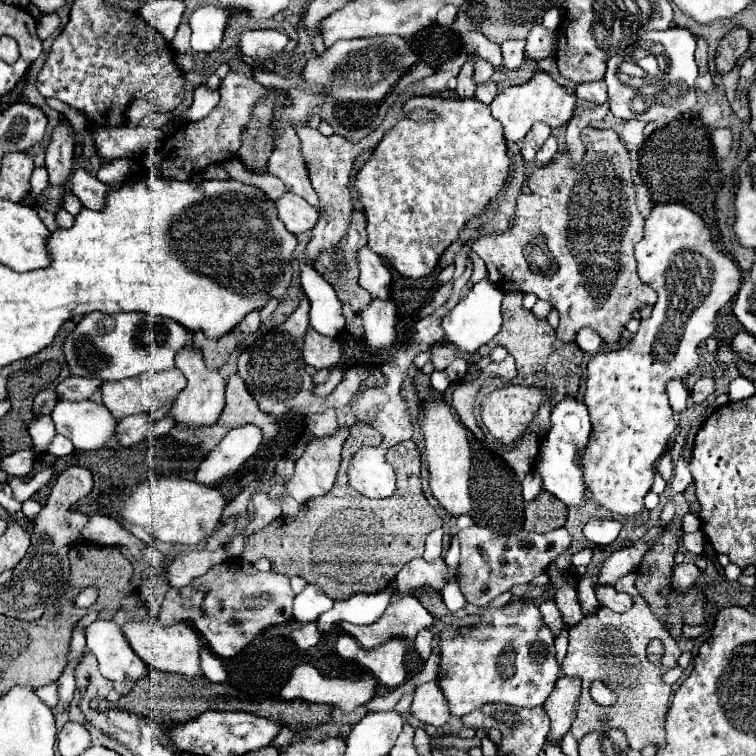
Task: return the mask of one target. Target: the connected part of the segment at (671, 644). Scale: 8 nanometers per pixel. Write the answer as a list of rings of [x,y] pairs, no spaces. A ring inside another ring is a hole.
[[[628,574],[620,578],[614,586],[618,592],[626,592],[632,596],[634,606],[624,612],[612,612],[606,606],[600,606],[592,616],[584,616],[580,624],[570,628],[570,644],[568,652],[562,660],[562,672],[566,676],[580,676],[582,678],[582,694],[576,712],[576,720],[572,724],[572,734],[576,740],[590,732],[604,730],[600,724],[602,714],[610,714],[612,728],[620,728],[632,750],[642,750],[646,744],[662,746],[664,744],[664,718],[666,718],[666,704],[670,698],[672,688],[662,682],[662,672],[676,666],[678,656],[682,654],[678,642],[672,638],[670,630],[660,624],[656,614],[648,608],[648,602],[640,596],[634,586],[636,574]],[[658,638],[664,644],[664,654],[660,664],[654,664],[646,656],[646,646],[650,640]],[[594,680],[604,682],[608,688],[618,692],[618,700],[614,706],[600,706],[590,698],[590,684]]]

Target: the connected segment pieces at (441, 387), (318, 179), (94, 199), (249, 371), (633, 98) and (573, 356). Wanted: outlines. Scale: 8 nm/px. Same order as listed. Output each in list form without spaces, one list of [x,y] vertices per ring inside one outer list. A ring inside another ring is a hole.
[[[434,370],[430,380],[432,380],[432,388],[438,390],[438,392],[444,392],[450,386],[450,380],[448,380],[446,372],[442,372],[442,370]]]
[[[298,124],[296,132],[302,140],[302,152],[308,164],[308,172],[310,172],[310,180],[312,186],[320,198],[320,206],[318,206],[318,224],[312,228],[312,236],[310,242],[306,244],[306,260],[314,262],[316,256],[320,256],[320,252],[334,248],[340,238],[344,236],[348,222],[350,222],[350,212],[352,212],[352,196],[350,196],[350,170],[352,170],[352,162],[356,160],[356,156],[362,150],[374,150],[376,144],[382,140],[384,132],[378,132],[380,128],[376,128],[370,136],[366,136],[364,140],[360,140],[358,144],[348,142],[342,136],[322,136],[318,130],[312,130],[306,124]]]
[[[76,168],[70,176],[70,188],[80,198],[80,202],[90,210],[100,210],[104,206],[104,198],[108,186],[102,184],[96,176],[88,174],[82,168]]]
[[[302,292],[298,308],[288,316],[284,324],[274,328],[272,332],[262,334],[250,348],[246,348],[238,356],[238,374],[244,378],[248,392],[254,396],[262,412],[274,414],[274,416],[284,416],[288,412],[308,416],[308,414],[318,414],[324,412],[326,408],[342,408],[346,406],[352,396],[360,390],[360,386],[368,380],[372,374],[370,368],[364,366],[354,366],[344,372],[344,380],[334,388],[332,394],[326,398],[314,394],[314,382],[312,376],[306,374],[304,370],[304,358],[302,358],[302,336],[308,330],[308,310],[310,310],[310,300]]]
[[[668,28],[664,31],[650,31],[646,39],[654,44],[662,44],[666,58],[668,58],[668,72],[666,78],[658,82],[650,82],[650,94],[644,88],[632,88],[618,80],[618,66],[624,60],[622,56],[614,56],[608,60],[608,70],[604,76],[604,82],[608,84],[608,104],[610,112],[616,118],[622,120],[644,120],[644,122],[656,122],[658,126],[668,124],[678,114],[684,114],[696,106],[696,78],[698,78],[698,66],[694,60],[696,52],[696,36],[686,28]]]
[[[508,292],[504,296],[504,302],[502,302],[502,316],[504,316],[502,330],[494,336],[492,342],[488,342],[486,346],[478,348],[478,354],[480,356],[488,356],[488,352],[494,346],[504,346],[508,350],[508,354],[514,356],[514,360],[516,360],[520,384],[534,386],[534,388],[546,388],[546,390],[552,392],[552,396],[546,398],[544,404],[540,404],[532,424],[528,426],[538,436],[544,436],[548,432],[548,426],[550,426],[550,410],[554,408],[554,404],[560,402],[566,396],[574,398],[578,394],[580,376],[582,376],[580,362],[584,358],[584,352],[576,346],[576,342],[558,340],[554,328],[546,320],[536,318],[532,314],[532,310],[526,310],[522,306],[522,298],[524,298],[522,292]]]

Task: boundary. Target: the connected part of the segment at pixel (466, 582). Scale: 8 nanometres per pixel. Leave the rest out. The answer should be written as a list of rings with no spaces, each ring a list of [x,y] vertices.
[[[472,526],[458,532],[460,540],[460,590],[466,600],[478,608],[488,606],[498,594],[510,590],[516,584],[528,584],[536,576],[544,574],[552,560],[570,546],[570,534],[566,528],[552,530],[548,534],[524,532],[524,534],[498,534],[486,526]]]

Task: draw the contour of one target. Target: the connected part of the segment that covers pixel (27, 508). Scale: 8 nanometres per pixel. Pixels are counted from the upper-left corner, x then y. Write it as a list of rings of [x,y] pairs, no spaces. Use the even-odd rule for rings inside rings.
[[[26,500],[24,504],[22,504],[22,512],[26,514],[26,518],[28,520],[32,520],[32,518],[36,518],[40,512],[42,512],[42,504],[40,502],[36,502],[36,500]]]

